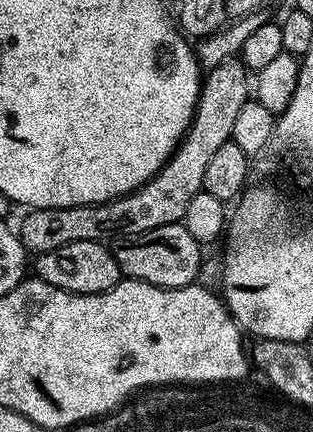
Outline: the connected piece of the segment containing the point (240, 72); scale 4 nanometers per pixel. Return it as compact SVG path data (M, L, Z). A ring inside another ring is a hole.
M240 57L223 60L209 70L201 83L199 100L191 124L169 159L159 168L151 180L139 189L110 202L96 206L38 206L30 209L21 222L19 237L30 255L51 252L63 244L75 244L79 240L108 243L109 238L120 240L130 234L151 232L151 228L163 228L163 224L175 224L184 219L191 200L202 193L203 175L215 151L233 137L235 120L243 104L251 101L251 72Z

